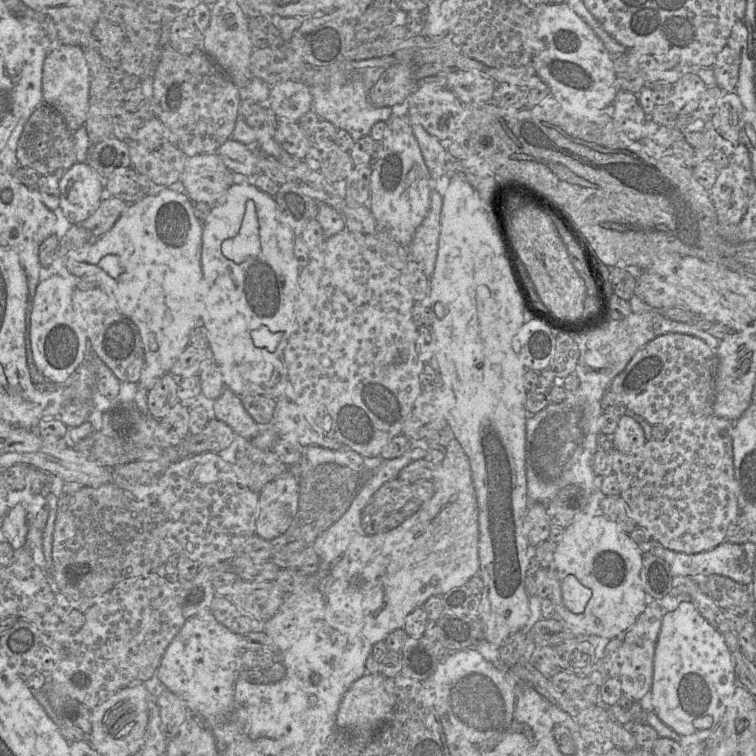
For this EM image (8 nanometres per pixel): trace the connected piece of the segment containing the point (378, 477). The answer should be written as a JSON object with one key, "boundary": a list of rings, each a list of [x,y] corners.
{"boundary":[[[410,448],[402,456],[395,459],[366,459],[368,468],[371,468],[369,479],[363,483],[359,491],[360,495],[356,495],[358,500],[361,498],[361,506],[369,504],[372,501],[373,495],[386,482],[397,478],[401,470],[410,463],[424,459],[427,452],[421,448]]]}

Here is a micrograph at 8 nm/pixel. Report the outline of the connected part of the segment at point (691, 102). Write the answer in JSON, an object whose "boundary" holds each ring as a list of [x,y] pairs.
{"boundary":[[[687,72],[673,84],[671,105],[677,115],[687,115],[699,109],[706,84],[695,72]]]}

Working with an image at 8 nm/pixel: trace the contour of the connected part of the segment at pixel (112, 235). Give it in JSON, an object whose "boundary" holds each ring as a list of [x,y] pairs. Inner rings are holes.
{"boundary":[[[233,183],[222,197],[212,205],[210,214],[204,224],[194,214],[194,203],[184,191],[174,191],[176,187],[167,187],[156,194],[148,194],[138,202],[127,205],[126,212],[105,234],[79,249],[71,250],[65,255],[68,271],[76,277],[95,277],[98,287],[116,303],[119,310],[128,316],[138,327],[144,350],[144,365],[137,383],[147,392],[166,373],[168,373],[179,355],[189,345],[191,331],[196,326],[204,326],[208,333],[212,360],[221,370],[225,387],[238,397],[248,396],[261,389],[278,369],[278,361],[286,347],[294,321],[294,310],[298,294],[298,278],[301,268],[294,255],[295,235],[285,223],[274,197],[267,195],[252,184]]]}

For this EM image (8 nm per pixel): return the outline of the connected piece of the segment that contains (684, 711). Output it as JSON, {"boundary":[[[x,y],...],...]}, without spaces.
{"boundary":[[[691,601],[681,602],[674,611],[663,615],[654,654],[653,680],[650,690],[652,711],[656,713],[658,718],[665,725],[681,736],[679,743],[705,742],[724,715],[736,686],[737,679],[734,670],[732,652],[729,650],[723,636],[699,613]]]}

